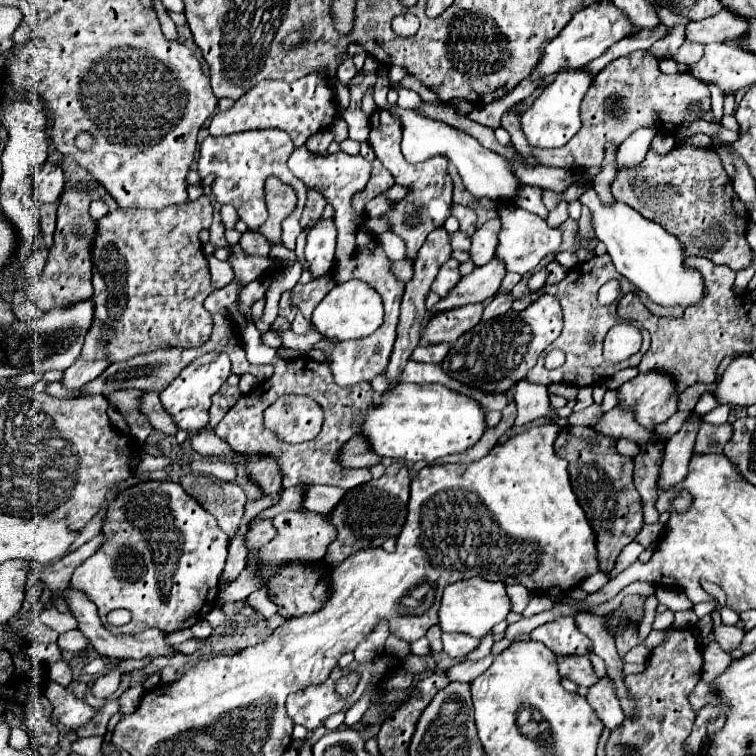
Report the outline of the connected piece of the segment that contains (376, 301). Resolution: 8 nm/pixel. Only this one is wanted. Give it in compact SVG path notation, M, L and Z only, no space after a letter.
M349 280L343 284L337 284L313 310L313 326L319 334L325 336L329 342L345 342L355 338L365 338L373 330L377 330L383 324L383 304L381 296L369 288L369 284L361 280Z

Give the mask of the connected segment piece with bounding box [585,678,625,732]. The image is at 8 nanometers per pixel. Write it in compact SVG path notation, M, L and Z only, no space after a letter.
M601 678L595 686L591 686L585 698L609 732L621 726L625 716L621 712L621 706L617 704L617 696L615 696L613 684L609 682L609 678Z

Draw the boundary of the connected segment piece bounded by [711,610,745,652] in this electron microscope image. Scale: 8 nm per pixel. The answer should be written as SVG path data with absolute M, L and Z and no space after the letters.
M719 610L711 612L711 620L713 620L713 634L715 634L717 644L719 644L725 652L735 650L735 648L741 644L743 636L745 636L743 628L739 628L739 626L725 626L725 624L721 622Z

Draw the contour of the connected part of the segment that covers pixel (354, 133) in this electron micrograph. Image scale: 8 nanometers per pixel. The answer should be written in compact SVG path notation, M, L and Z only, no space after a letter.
M345 110L343 120L349 126L349 138L357 142L367 142L369 136L369 116L361 110Z

